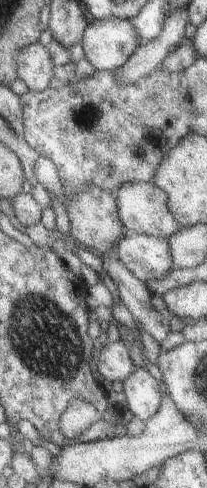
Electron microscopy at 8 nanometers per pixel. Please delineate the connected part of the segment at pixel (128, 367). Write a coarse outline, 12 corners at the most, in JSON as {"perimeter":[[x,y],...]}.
{"perimeter":[[121,341],[102,346],[100,374],[123,382],[136,370]]}

